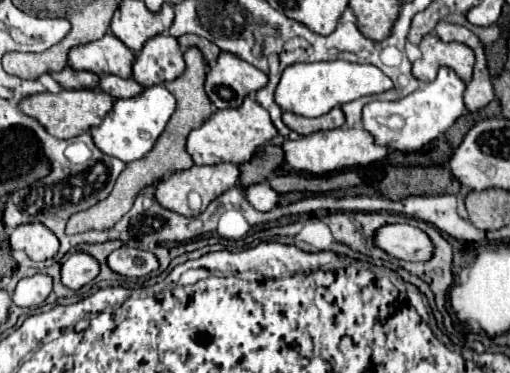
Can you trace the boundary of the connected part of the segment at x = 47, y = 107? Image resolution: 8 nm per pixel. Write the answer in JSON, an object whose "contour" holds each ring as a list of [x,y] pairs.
{"contour":[[[62,90],[58,94],[52,92],[42,92],[42,94],[32,94],[28,98],[24,98],[18,108],[36,118],[48,134],[52,134],[54,138],[76,138],[84,132],[90,130],[90,126],[98,126],[98,122],[102,122],[102,118],[106,116],[106,110],[110,110],[110,106],[114,104],[112,96],[102,92],[102,90]]]}

